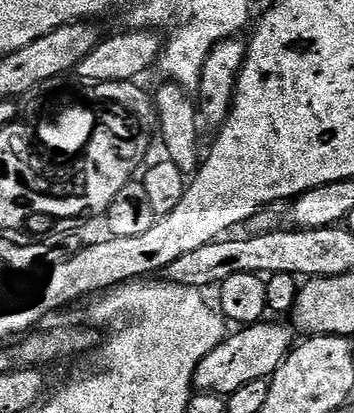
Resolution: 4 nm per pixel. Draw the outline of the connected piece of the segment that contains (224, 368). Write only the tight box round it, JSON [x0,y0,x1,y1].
[193,320,295,396]

